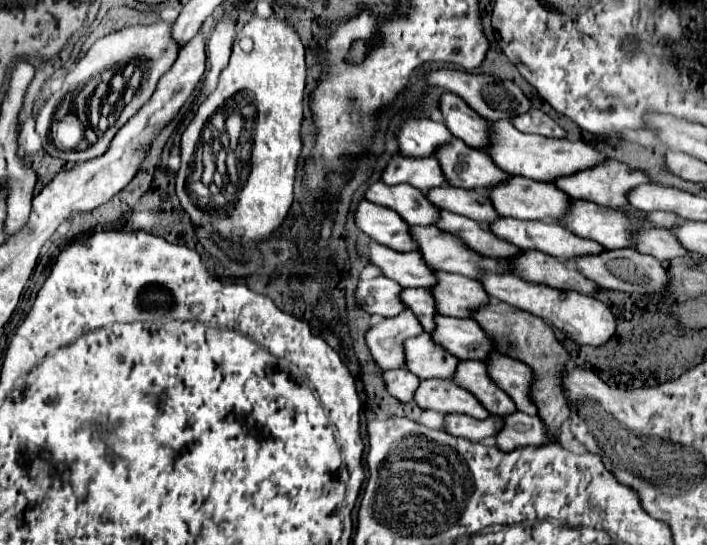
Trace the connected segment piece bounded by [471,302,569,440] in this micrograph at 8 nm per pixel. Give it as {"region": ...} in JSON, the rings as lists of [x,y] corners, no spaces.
{"region":[[[489,302],[487,306],[479,306],[471,318],[485,330],[487,338],[495,344],[499,352],[507,354],[513,360],[521,360],[533,370],[531,400],[537,406],[537,414],[543,420],[549,438],[557,440],[561,434],[563,420],[569,418],[569,404],[559,388],[559,370],[569,358],[569,354],[557,342],[551,326],[547,326],[541,318],[515,306],[509,306],[505,302]]]}

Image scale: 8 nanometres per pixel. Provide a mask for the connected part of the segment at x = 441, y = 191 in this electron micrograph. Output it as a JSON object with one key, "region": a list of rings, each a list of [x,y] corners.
{"region":[[[437,186],[437,188],[427,190],[425,194],[441,210],[451,210],[451,212],[467,216],[479,224],[485,224],[485,222],[491,222],[493,218],[497,218],[497,212],[491,206],[489,198],[479,190],[463,190],[463,188],[455,188],[455,186]]]}

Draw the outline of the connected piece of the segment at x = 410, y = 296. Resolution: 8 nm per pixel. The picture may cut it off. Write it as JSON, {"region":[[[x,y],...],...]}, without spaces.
{"region":[[[427,288],[401,290],[399,298],[401,298],[403,306],[415,314],[415,318],[421,322],[425,332],[433,330],[433,316],[437,314],[437,310],[433,306],[433,298],[431,298],[431,292]]]}

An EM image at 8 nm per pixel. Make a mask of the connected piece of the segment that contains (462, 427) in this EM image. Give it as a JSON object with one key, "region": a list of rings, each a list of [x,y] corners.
{"region":[[[447,414],[445,416],[445,432],[451,436],[461,436],[473,442],[481,442],[487,436],[497,434],[501,428],[501,420],[497,416],[489,416],[485,420],[471,418],[467,414]]]}

